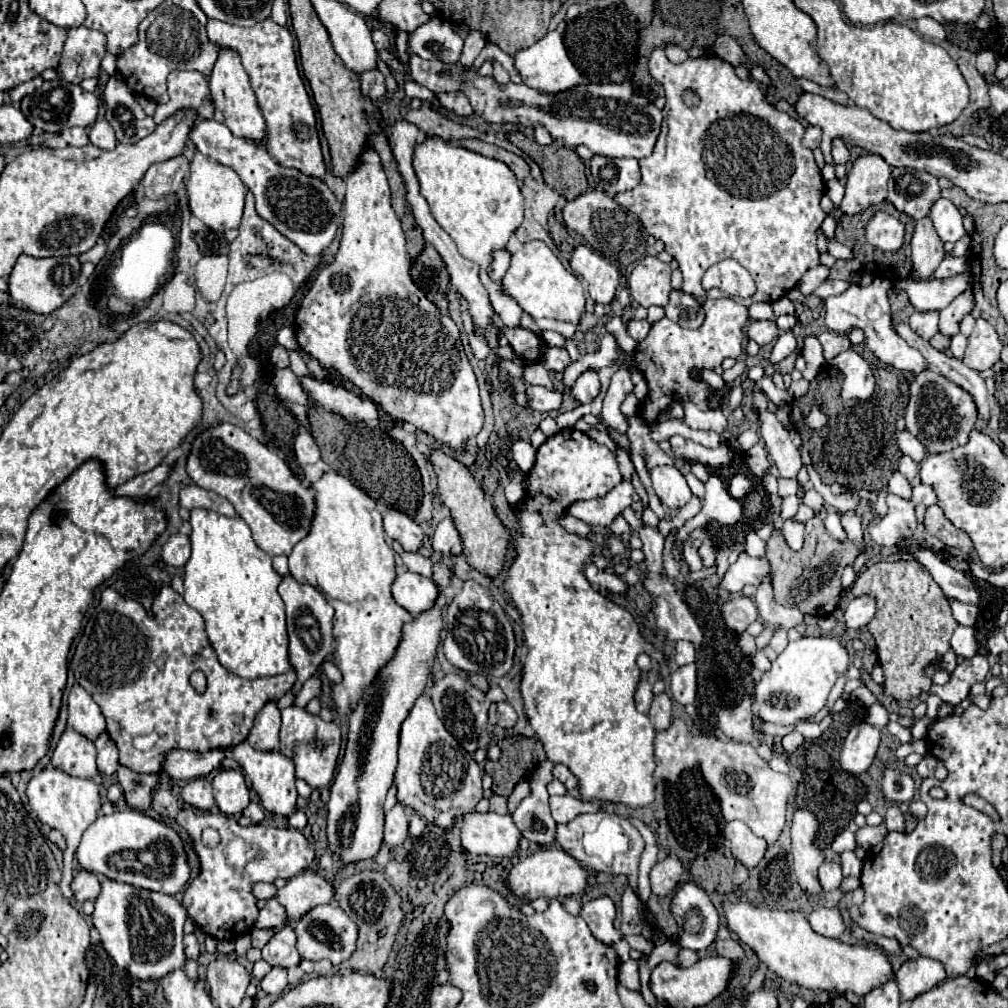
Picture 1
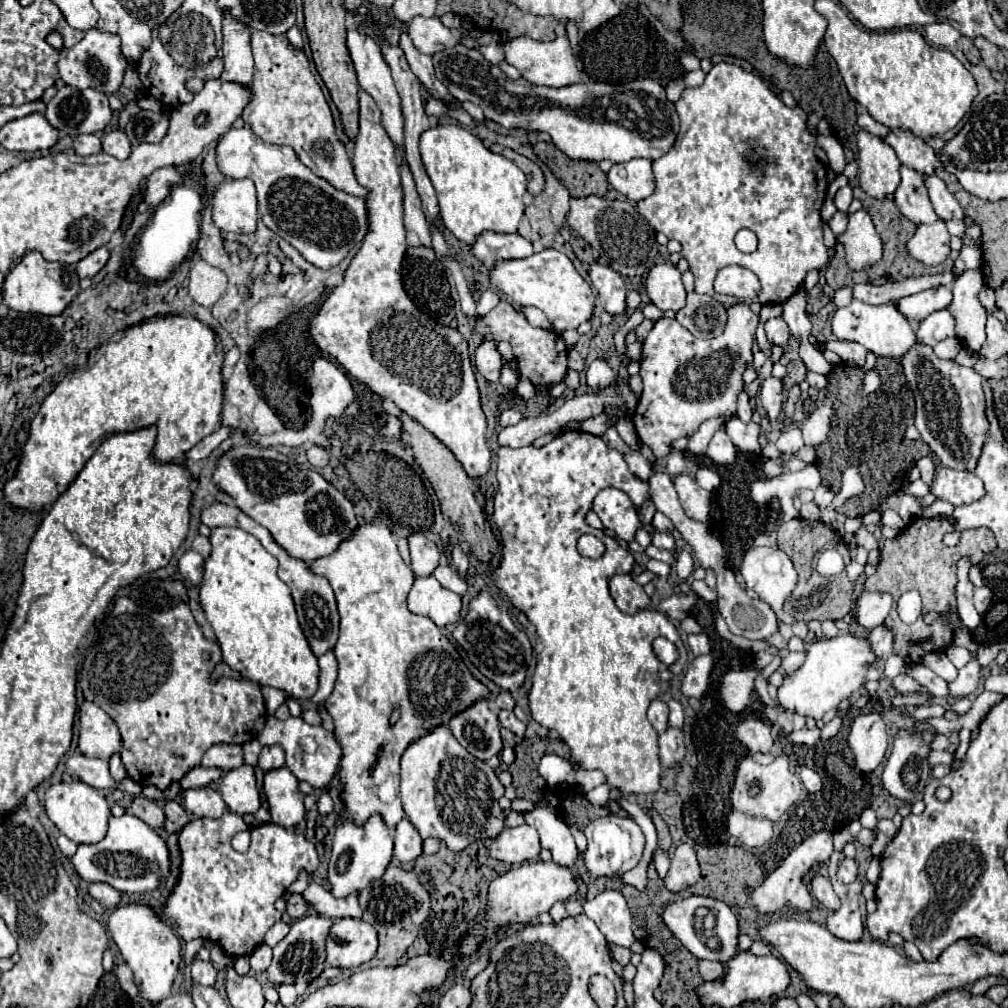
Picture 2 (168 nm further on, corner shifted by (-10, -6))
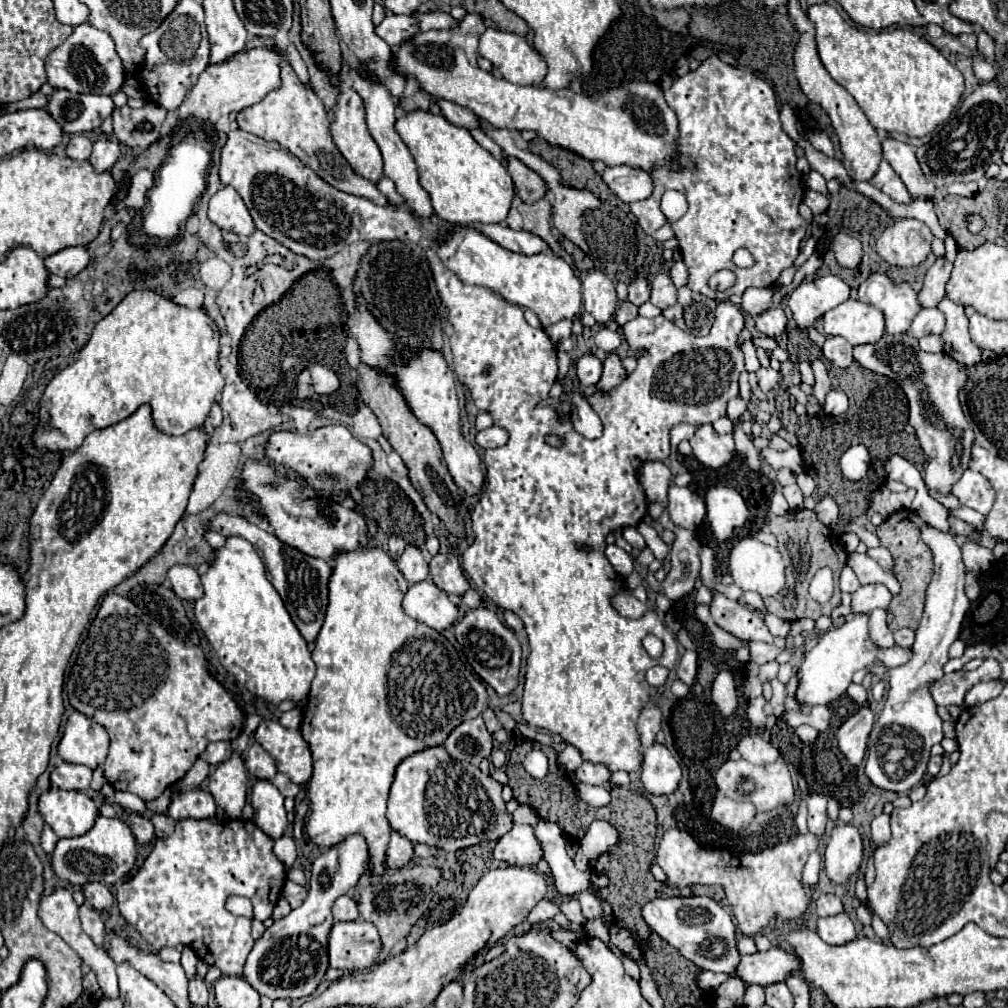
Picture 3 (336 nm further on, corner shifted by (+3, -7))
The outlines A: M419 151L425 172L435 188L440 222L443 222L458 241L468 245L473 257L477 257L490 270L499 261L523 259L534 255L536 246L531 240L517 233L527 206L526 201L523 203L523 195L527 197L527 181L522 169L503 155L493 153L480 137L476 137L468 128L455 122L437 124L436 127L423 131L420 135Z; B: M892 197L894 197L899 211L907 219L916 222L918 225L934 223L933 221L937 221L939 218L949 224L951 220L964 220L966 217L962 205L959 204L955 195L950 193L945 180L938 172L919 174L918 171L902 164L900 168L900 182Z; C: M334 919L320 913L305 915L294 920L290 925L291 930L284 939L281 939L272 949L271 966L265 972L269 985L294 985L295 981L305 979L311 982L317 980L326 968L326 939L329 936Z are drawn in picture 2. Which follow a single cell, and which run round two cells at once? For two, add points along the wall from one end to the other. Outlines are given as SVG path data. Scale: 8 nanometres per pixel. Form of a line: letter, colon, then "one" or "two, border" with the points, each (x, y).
A: two, border (516, 232), (498, 232), (493, 229), (484, 229), (474, 237), (468, 246)
B: two, border (924, 174), (923, 186), (926, 189), (927, 198), (932, 209), (939, 217)
C: one

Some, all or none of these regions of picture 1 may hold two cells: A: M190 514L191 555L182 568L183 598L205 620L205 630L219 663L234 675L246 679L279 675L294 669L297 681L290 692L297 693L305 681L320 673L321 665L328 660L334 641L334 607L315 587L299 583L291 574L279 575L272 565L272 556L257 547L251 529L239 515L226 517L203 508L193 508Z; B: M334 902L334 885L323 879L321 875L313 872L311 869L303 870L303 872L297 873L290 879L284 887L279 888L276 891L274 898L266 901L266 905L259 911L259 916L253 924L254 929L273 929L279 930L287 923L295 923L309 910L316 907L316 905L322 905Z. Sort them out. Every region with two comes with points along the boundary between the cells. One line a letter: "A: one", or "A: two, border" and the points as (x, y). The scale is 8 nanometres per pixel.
A: two, border (282, 577), (277, 591), (285, 608), (287, 655), (292, 668)
B: two, border (273, 898), (284, 908), (285, 920), (287, 922)

